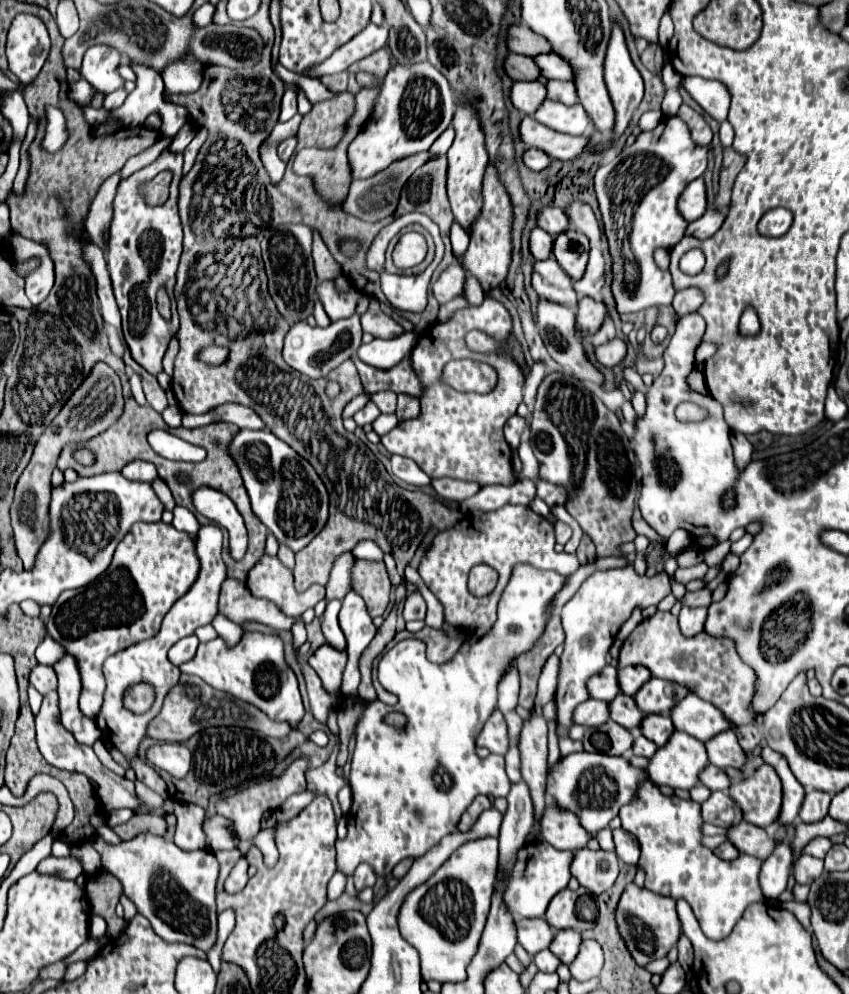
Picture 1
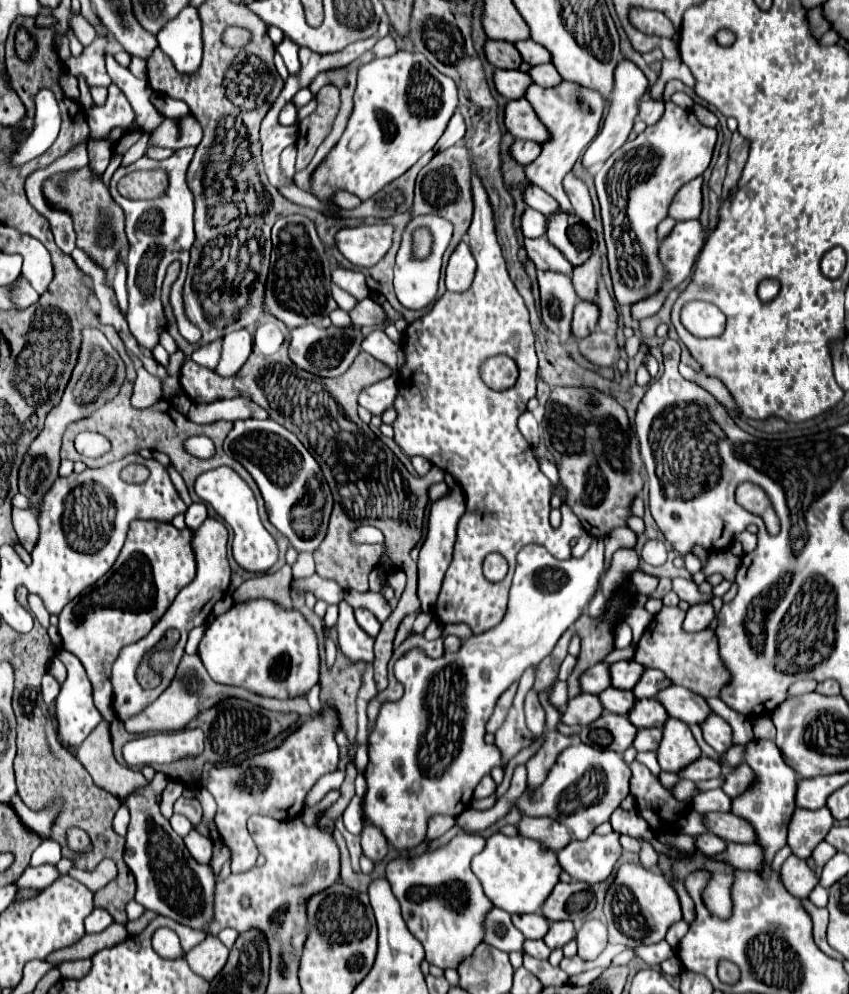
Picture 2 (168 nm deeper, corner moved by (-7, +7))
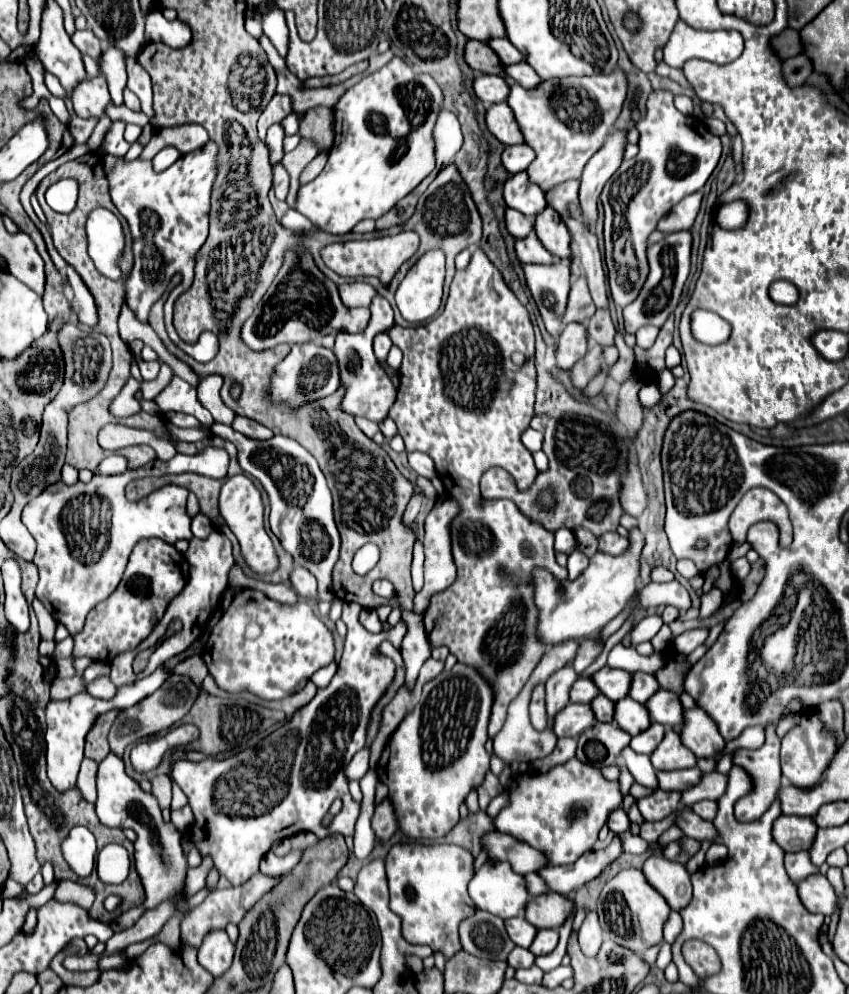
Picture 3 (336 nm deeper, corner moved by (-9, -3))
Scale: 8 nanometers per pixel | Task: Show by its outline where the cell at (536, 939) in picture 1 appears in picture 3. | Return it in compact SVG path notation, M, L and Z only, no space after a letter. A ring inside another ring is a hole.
M513 917L513 919L505 921L505 929L507 929L509 937L513 939L513 943L519 947L529 947L533 943L533 939L537 937L537 929L533 925L529 925L529 921L525 921L525 917Z

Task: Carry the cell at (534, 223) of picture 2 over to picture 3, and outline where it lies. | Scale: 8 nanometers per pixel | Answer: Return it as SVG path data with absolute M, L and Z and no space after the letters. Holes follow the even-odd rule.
M507 209L505 221L507 221L509 233L513 237L517 237L517 239L525 239L527 235L533 233L533 219L531 217L525 217L523 213L517 213L515 209Z

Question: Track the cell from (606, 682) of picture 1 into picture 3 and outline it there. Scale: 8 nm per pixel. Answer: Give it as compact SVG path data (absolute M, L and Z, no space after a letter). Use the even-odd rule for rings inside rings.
M577 679L571 689L571 703L591 703L601 691L591 679Z

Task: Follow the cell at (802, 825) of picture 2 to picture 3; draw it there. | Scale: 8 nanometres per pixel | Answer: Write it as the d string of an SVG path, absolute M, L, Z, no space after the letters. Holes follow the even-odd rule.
M781 815L773 825L773 837L783 851L809 851L817 835L817 823L809 817Z

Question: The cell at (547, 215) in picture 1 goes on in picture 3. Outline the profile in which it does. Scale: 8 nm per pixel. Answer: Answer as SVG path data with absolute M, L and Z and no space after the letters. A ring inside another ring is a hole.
M525 171L507 179L503 197L511 209L517 209L527 217L537 217L537 213L547 207L545 193L541 193L541 189L537 189L537 185L527 179Z

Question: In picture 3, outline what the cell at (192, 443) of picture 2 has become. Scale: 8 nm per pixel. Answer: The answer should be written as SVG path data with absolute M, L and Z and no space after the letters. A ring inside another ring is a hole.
M205 447L197 455L175 455L171 461L165 465L161 461L147 463L139 469L129 469L121 475L93 475L93 479L85 485L77 481L75 485L65 485L63 481L47 487L39 497L29 501L22 511L21 519L31 535L35 535L37 541L37 555L35 555L35 565L39 567L39 585L37 585L37 599L53 609L55 621L67 627L71 635L79 633L87 613L103 599L107 599L113 589L119 585L127 559L131 555L131 549L139 539L147 537L159 537L167 543L175 543L179 539L191 539L193 533L189 529L191 517L187 515L185 501L187 501L187 491L177 485L165 485L151 495L139 499L139 501L127 501L125 497L125 485L133 481L135 477L163 477L163 475L177 475L177 473L199 473L199 475L209 475L223 479L227 475L227 465L229 465L229 455L225 449L217 447Z

